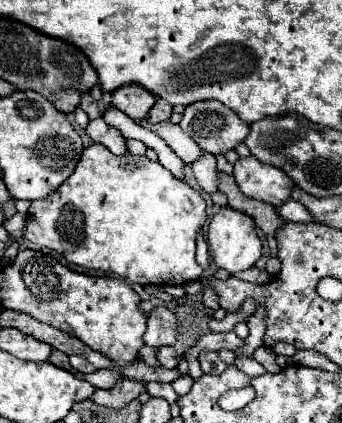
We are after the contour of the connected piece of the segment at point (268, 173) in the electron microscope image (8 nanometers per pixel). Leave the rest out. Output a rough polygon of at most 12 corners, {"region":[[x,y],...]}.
{"region":[[253,156],[235,162],[245,196],[269,204],[289,200],[295,182]]}

